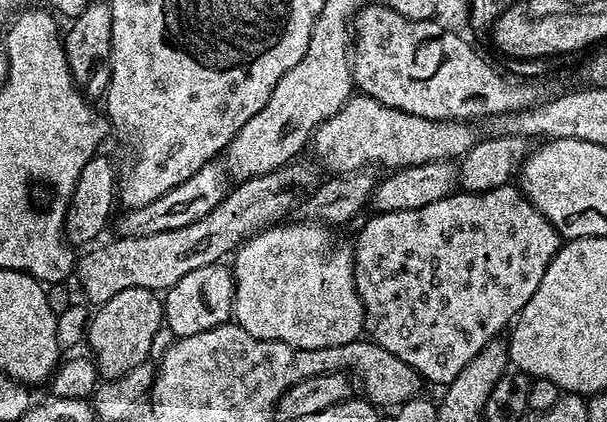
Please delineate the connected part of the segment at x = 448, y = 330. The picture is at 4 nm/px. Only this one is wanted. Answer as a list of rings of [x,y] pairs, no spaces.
[[[509,183],[502,187],[494,187],[485,193],[466,193],[457,191],[451,197],[438,199],[438,203],[426,203],[426,207],[418,207],[414,211],[390,211],[389,213],[376,213],[360,229],[356,237],[356,245],[352,249],[352,266],[354,267],[354,283],[358,295],[362,299],[364,308],[364,327],[367,336],[381,345],[390,355],[402,359],[415,373],[420,374],[425,382],[433,381],[439,387],[446,387],[454,379],[458,379],[458,371],[486,347],[486,343],[497,340],[502,329],[509,326],[519,317],[522,307],[530,303],[530,295],[538,291],[538,283],[542,283],[542,275],[546,267],[554,259],[554,255],[562,244],[560,232],[551,225],[530,203],[526,194],[521,193],[515,184]]]

